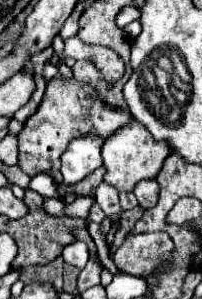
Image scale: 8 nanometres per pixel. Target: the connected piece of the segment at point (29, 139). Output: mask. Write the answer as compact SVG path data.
M54 76L48 82L44 100L40 102L38 110L24 122L24 128L18 134L18 166L30 176L48 172L54 182L60 184L60 156L74 138L92 134L106 140L108 136L112 136L112 132L116 132L116 128L132 122L134 120L128 108L124 112L112 112L112 108L104 108L104 104L96 100L96 90L90 84L80 84L74 78L68 80L62 76Z

